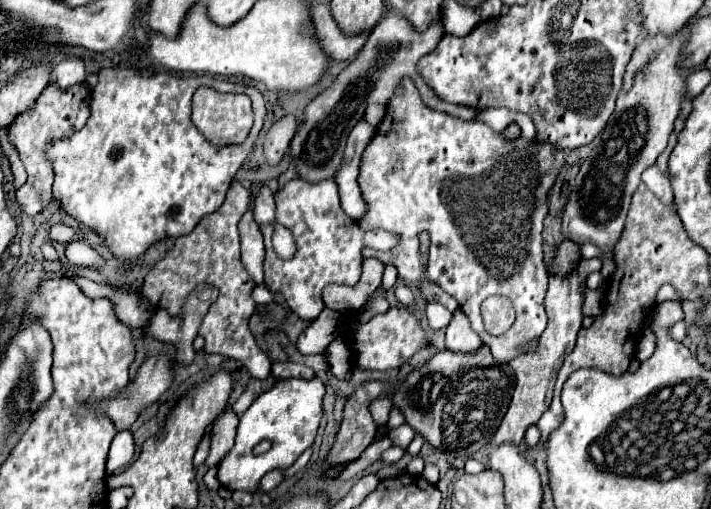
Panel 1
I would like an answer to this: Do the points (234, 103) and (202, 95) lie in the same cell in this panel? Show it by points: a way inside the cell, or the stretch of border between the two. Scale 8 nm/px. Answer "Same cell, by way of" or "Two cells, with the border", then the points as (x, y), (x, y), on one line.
Same cell, by way of (219, 101)

